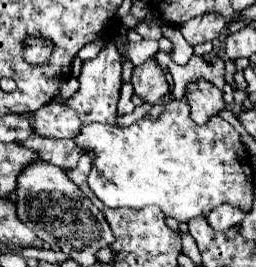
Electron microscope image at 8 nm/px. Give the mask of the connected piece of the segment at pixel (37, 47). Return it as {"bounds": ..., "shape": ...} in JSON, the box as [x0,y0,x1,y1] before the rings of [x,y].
{"bounds":[23,36,53,66],"shape":[[[27,36],[25,38],[25,48],[23,48],[23,58],[31,66],[43,66],[45,60],[49,60],[53,54],[53,44],[49,40],[37,38],[37,36]]]}

